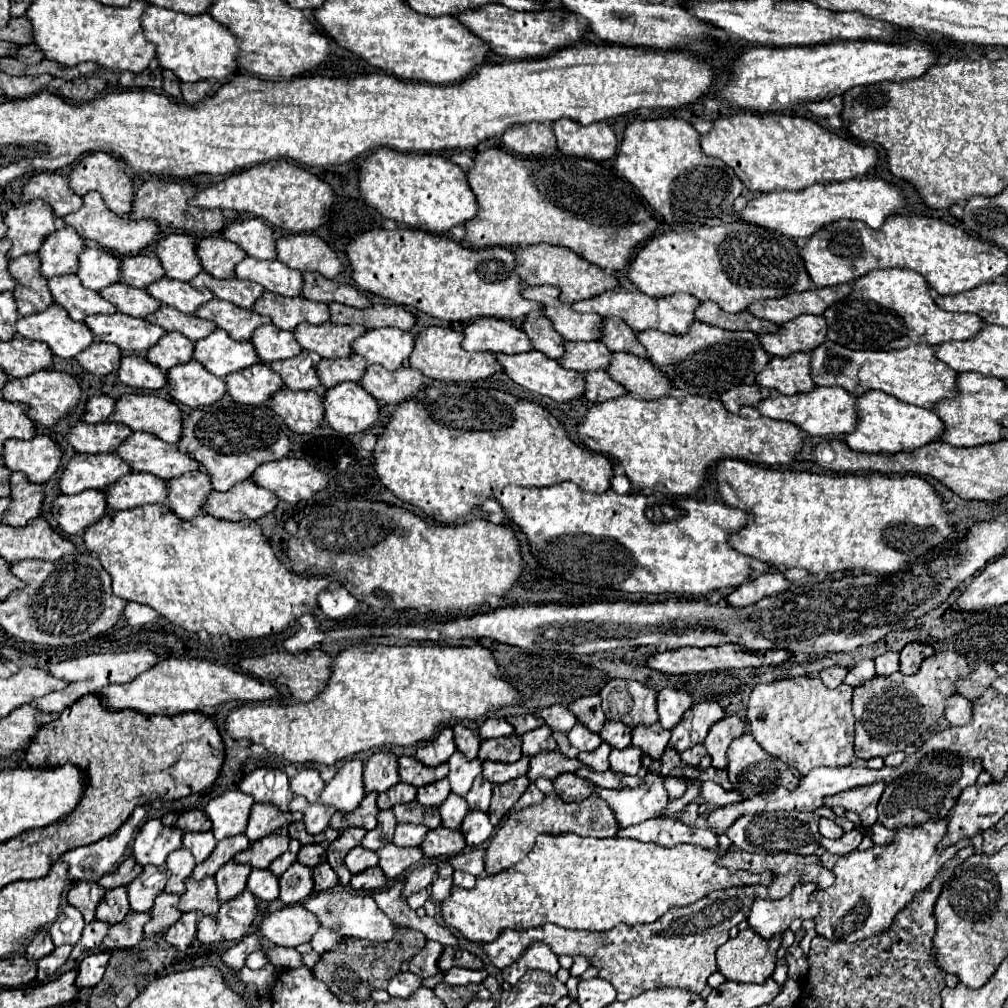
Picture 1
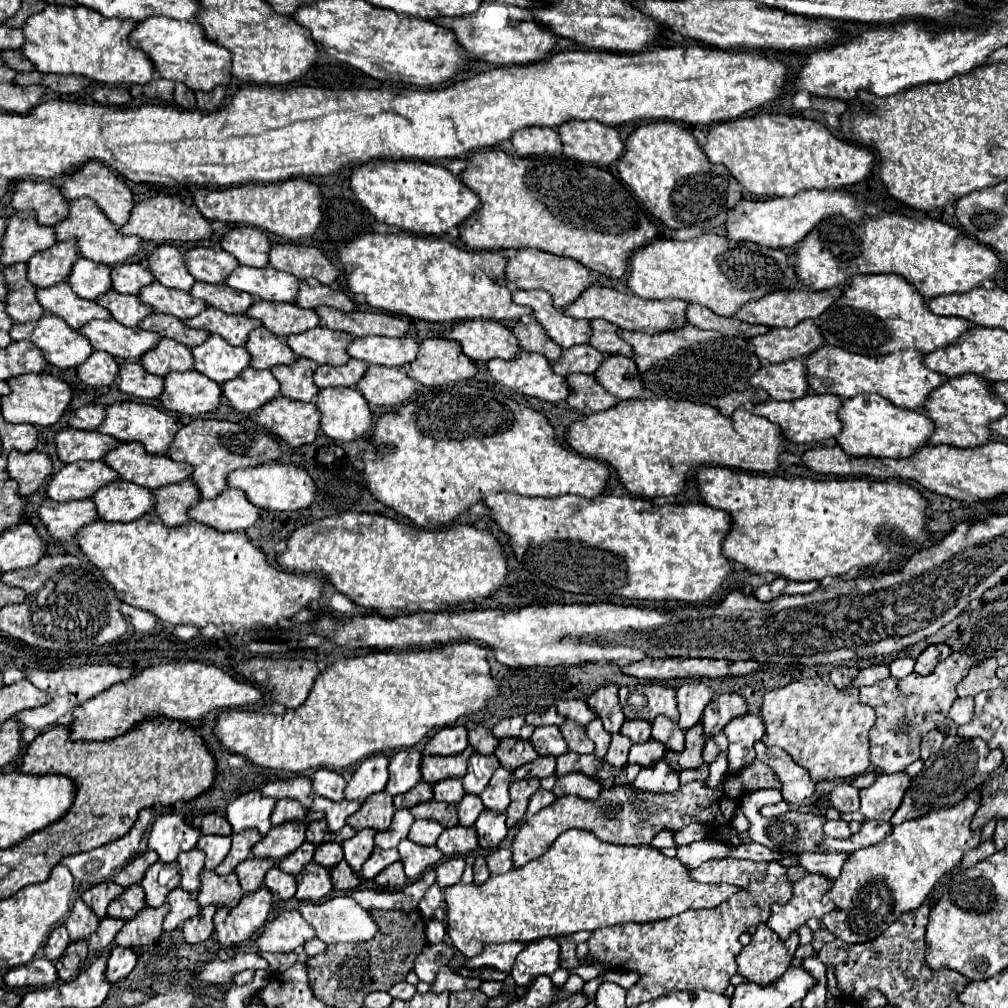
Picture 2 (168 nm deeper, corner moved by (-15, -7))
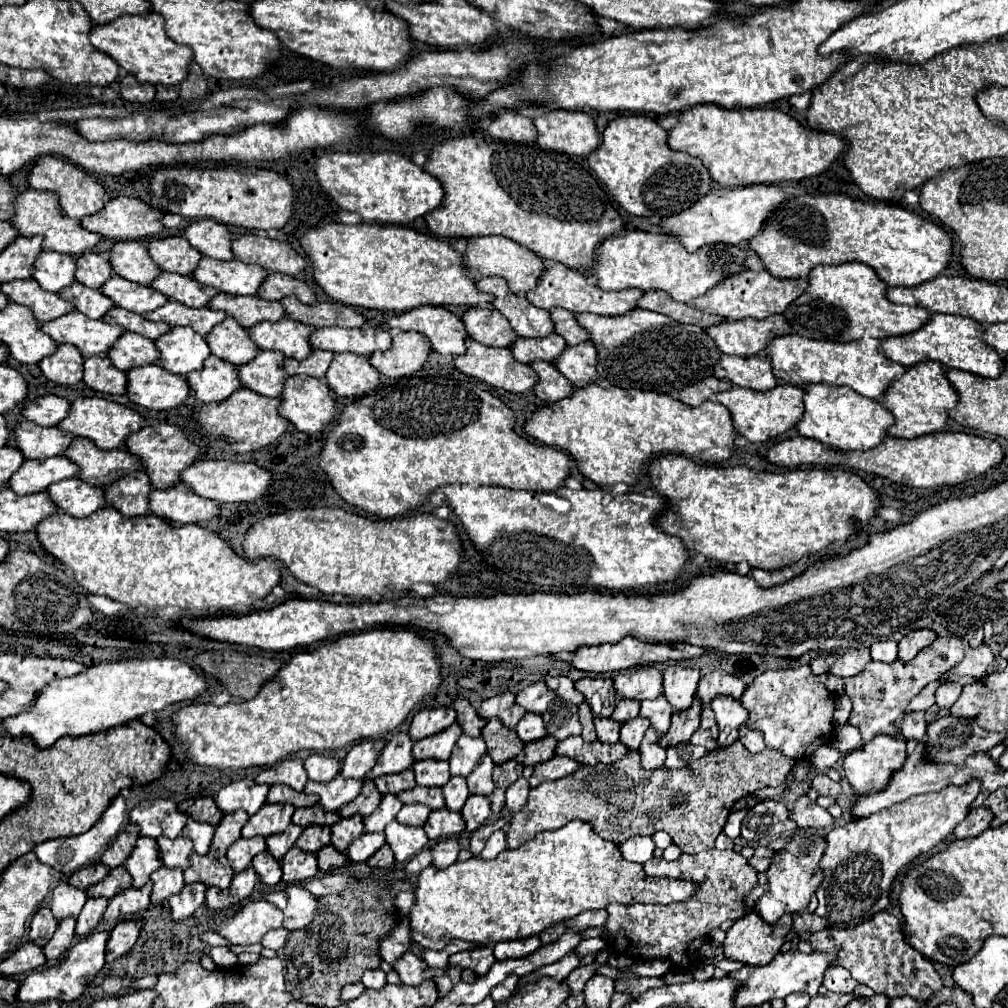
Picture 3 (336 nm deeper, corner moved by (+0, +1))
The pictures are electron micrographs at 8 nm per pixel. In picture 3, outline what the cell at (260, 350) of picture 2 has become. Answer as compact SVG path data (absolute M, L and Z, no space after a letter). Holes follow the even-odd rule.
M225 318L221 324L217 324L217 328L213 328L205 340L209 342L213 356L237 366L249 362L253 356L257 356L257 352L261 352L261 348L253 344L249 330L237 324L233 318Z

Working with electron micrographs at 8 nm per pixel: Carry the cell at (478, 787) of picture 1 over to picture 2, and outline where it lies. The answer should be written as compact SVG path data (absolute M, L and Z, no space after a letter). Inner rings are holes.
M498 768L494 772L494 776L490 778L486 790L480 794L484 806L488 810L496 810L496 812L504 812L510 804L510 796L508 796L508 786L510 786L510 772L504 768Z

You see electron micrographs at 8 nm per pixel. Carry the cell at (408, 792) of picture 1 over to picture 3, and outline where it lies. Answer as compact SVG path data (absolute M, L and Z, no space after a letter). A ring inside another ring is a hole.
M409 768L405 772L393 774L393 776L381 776L381 778L377 778L375 786L377 786L381 796L385 796L385 794L399 794L399 792L405 792L407 788L415 786L415 776L413 776L413 770Z

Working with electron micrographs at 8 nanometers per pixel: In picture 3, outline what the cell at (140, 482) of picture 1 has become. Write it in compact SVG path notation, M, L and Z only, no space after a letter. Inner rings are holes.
M69 478L55 482L47 488L51 500L65 510L67 514L75 518L85 518L91 516L93 512L101 510L107 506L105 500L105 488L97 488L93 484L85 484L79 478Z

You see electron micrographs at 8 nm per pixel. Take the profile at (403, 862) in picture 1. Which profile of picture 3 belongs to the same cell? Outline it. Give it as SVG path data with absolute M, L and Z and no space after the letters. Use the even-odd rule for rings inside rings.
M399 822L389 824L385 828L385 836L387 836L387 844L391 846L391 850L395 854L395 860L401 864L429 846L429 838L425 836L423 828L411 828L411 826L403 826Z

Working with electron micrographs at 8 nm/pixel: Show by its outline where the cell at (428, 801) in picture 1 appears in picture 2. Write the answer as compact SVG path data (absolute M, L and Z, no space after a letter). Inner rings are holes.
M446 778L434 784L434 800L440 802L460 802L464 796L464 786L460 778Z

